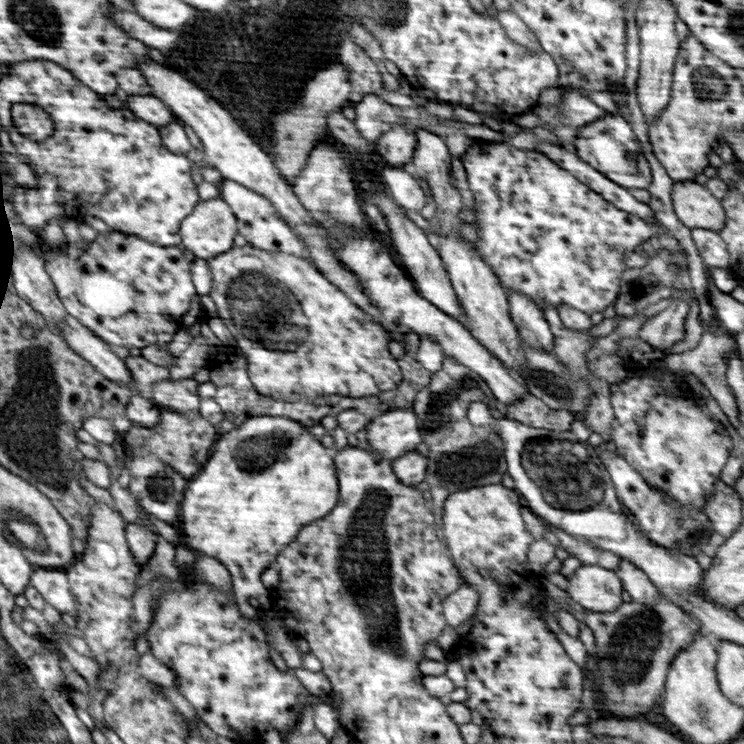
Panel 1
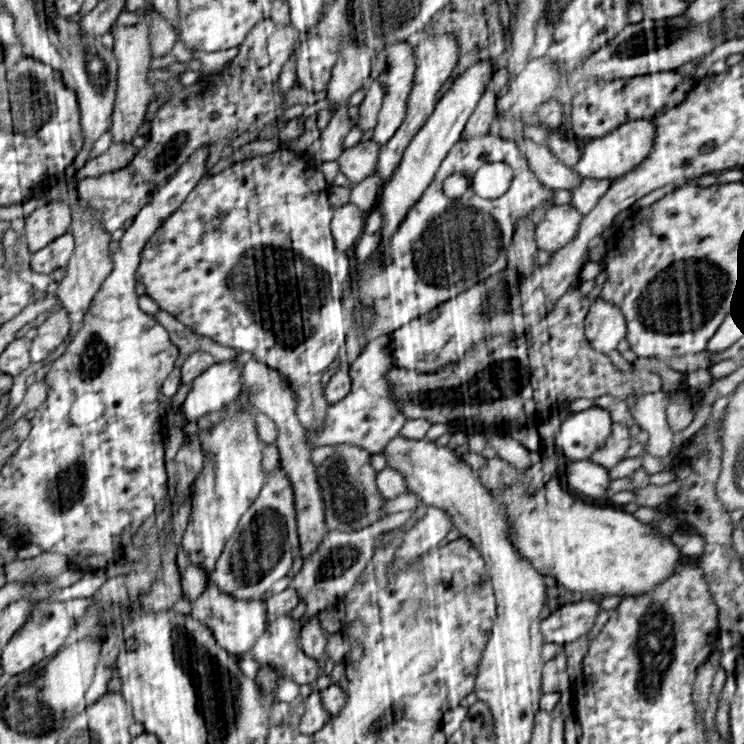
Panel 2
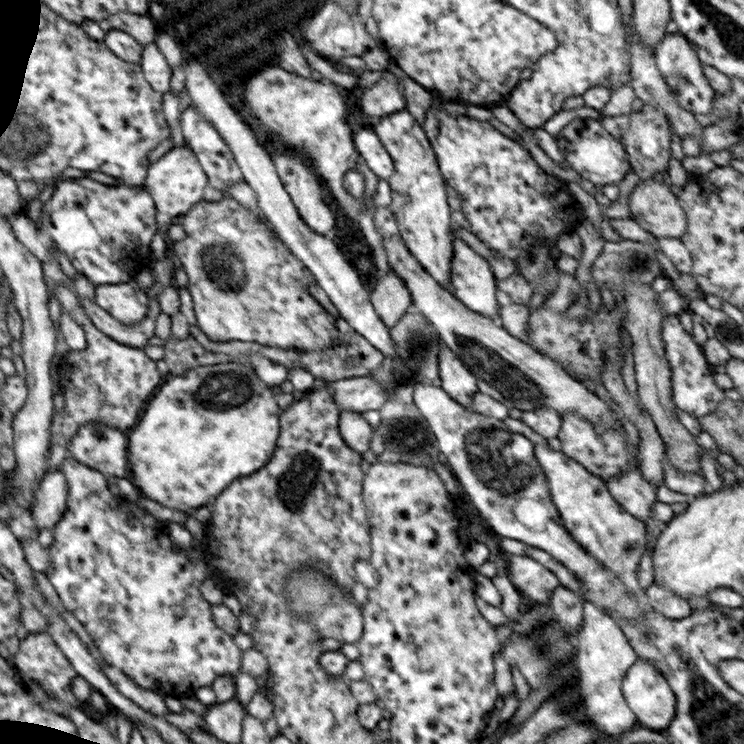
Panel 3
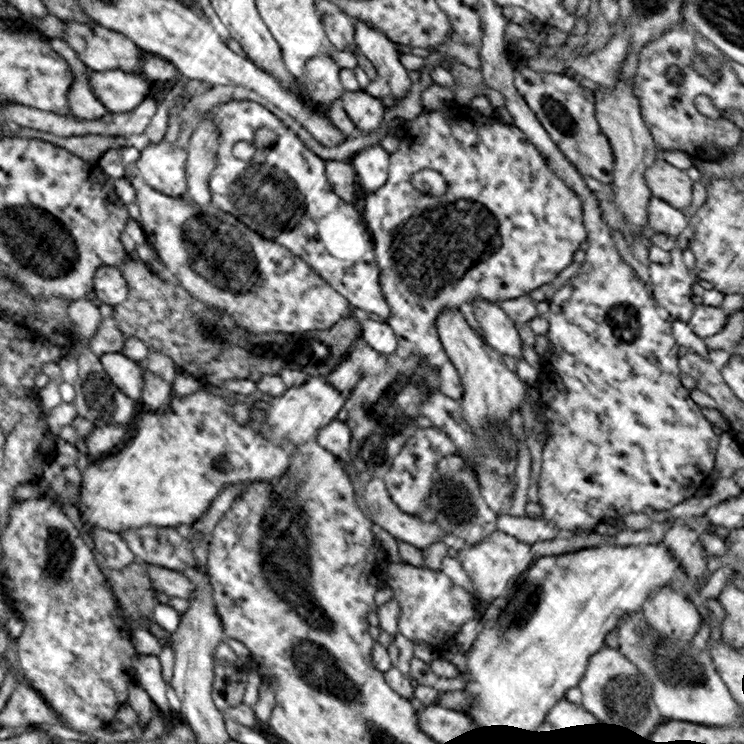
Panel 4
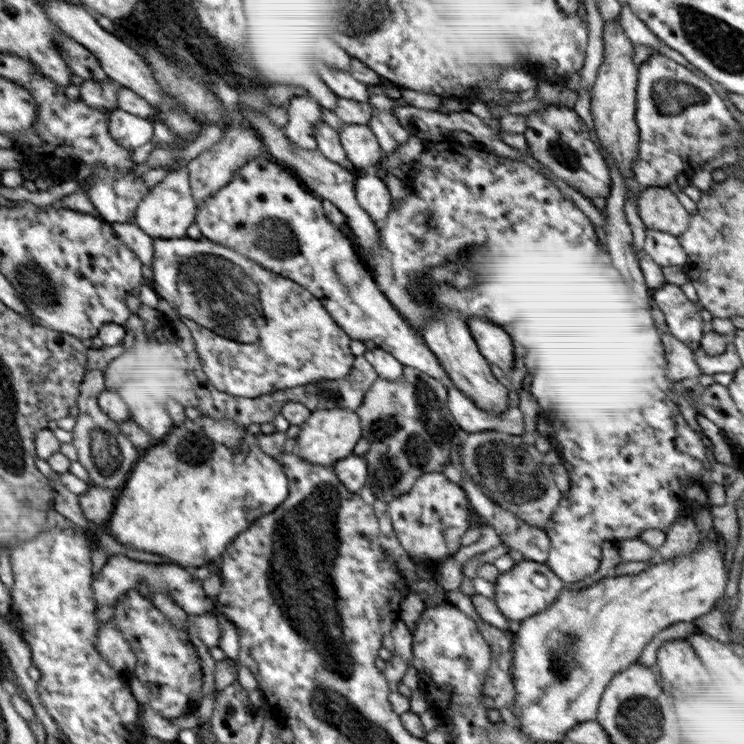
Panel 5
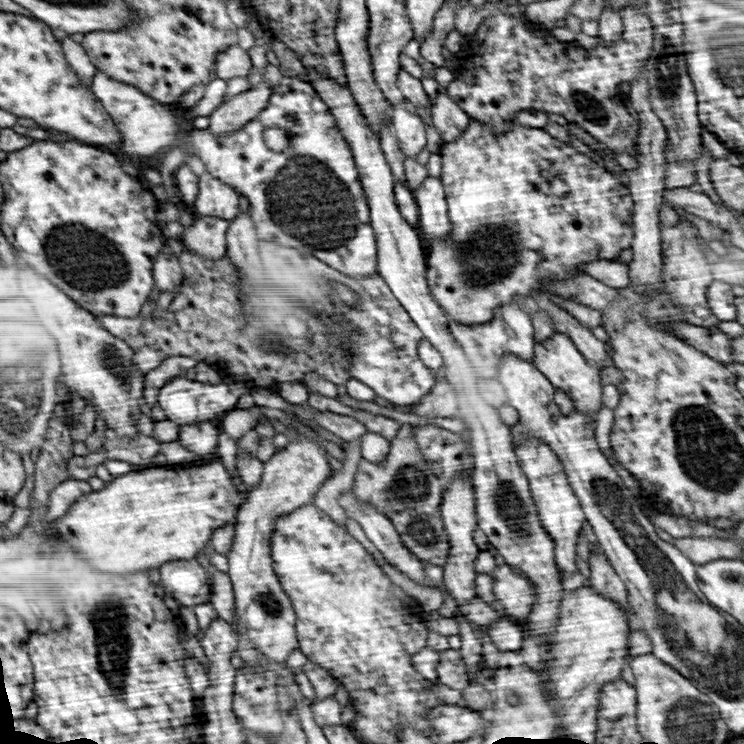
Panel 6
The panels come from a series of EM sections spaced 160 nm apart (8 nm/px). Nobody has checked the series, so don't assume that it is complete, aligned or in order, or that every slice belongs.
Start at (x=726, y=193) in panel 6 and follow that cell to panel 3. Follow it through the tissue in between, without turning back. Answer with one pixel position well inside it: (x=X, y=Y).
(x=652, y=206)

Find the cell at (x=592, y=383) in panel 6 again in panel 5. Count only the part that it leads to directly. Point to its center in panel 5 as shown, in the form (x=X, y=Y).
(x=494, y=343)

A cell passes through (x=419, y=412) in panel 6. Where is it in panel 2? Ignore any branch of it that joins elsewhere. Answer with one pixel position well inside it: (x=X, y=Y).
(x=269, y=282)

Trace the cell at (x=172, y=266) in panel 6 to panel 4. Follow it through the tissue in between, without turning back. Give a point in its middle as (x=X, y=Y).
(x=111, y=285)

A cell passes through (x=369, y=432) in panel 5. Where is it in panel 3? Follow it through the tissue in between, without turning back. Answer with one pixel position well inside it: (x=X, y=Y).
(x=406, y=431)

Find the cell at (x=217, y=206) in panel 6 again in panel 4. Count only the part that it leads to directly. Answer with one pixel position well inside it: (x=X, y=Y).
(x=162, y=166)

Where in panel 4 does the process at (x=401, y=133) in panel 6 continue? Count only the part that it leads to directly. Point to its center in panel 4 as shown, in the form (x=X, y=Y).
(x=366, y=112)

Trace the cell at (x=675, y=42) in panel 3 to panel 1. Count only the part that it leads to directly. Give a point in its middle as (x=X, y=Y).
(x=707, y=97)

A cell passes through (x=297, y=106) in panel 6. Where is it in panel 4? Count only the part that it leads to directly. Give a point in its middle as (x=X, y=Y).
(x=283, y=192)

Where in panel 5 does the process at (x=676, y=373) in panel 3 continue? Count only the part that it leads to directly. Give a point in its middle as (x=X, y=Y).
(x=683, y=319)

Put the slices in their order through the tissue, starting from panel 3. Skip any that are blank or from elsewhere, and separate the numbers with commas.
3, 1, 5, 4, 2, 6

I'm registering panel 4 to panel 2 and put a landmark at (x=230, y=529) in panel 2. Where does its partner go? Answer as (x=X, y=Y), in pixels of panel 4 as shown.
(x=485, y=487)

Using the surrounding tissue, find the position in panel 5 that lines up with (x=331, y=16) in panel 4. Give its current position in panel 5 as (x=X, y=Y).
(x=328, y=56)

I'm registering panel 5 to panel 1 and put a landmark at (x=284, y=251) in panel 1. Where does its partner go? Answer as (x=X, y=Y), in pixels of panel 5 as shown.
(x=239, y=238)

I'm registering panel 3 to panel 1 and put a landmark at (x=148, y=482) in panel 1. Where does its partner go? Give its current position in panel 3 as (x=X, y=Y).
(x=87, y=422)

